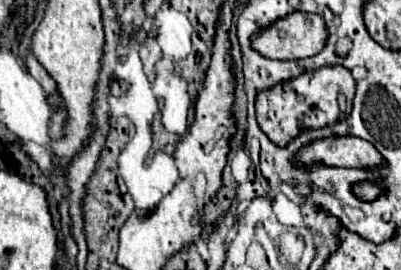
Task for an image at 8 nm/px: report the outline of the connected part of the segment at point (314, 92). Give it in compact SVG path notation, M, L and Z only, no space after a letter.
M329 66L301 74L295 80L287 80L277 84L271 90L259 92L257 96L257 122L259 128L267 134L267 138L285 148L299 132L307 128L323 128L335 122L341 122L349 116L351 104L355 98L355 80L351 72L343 66Z

